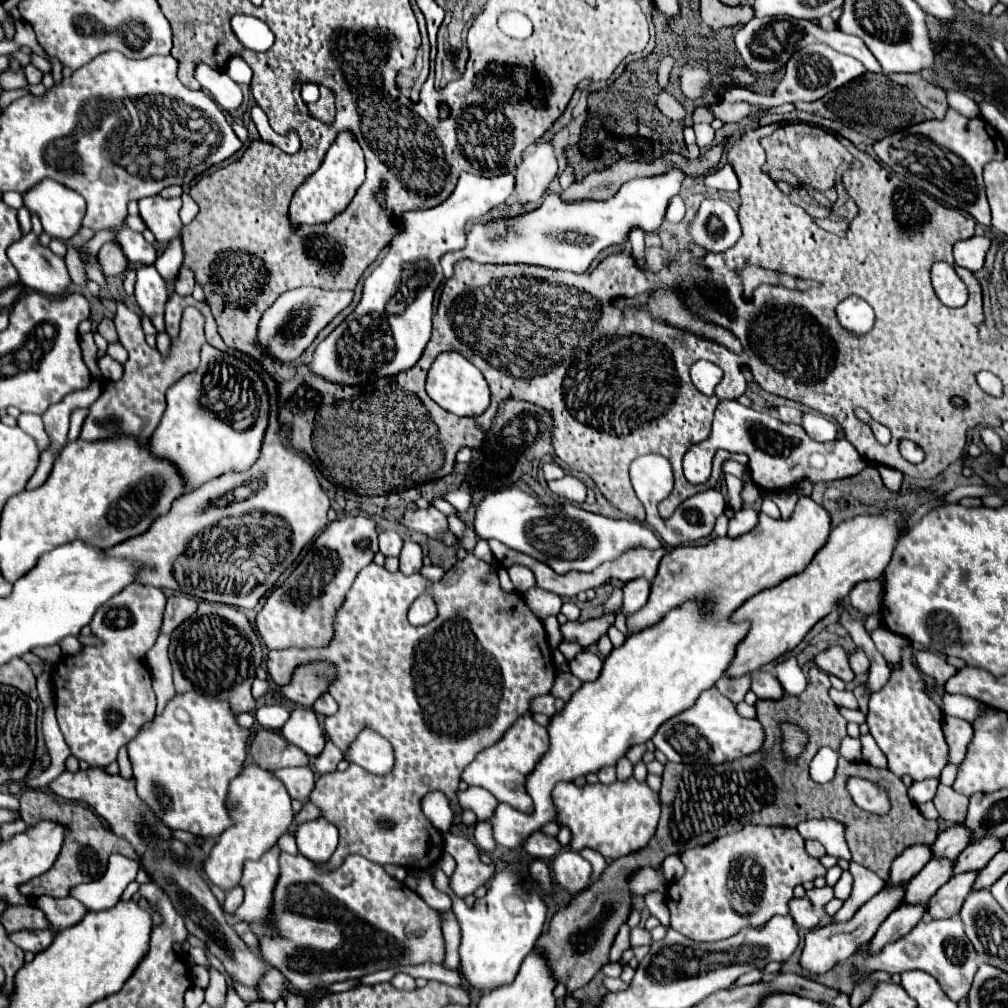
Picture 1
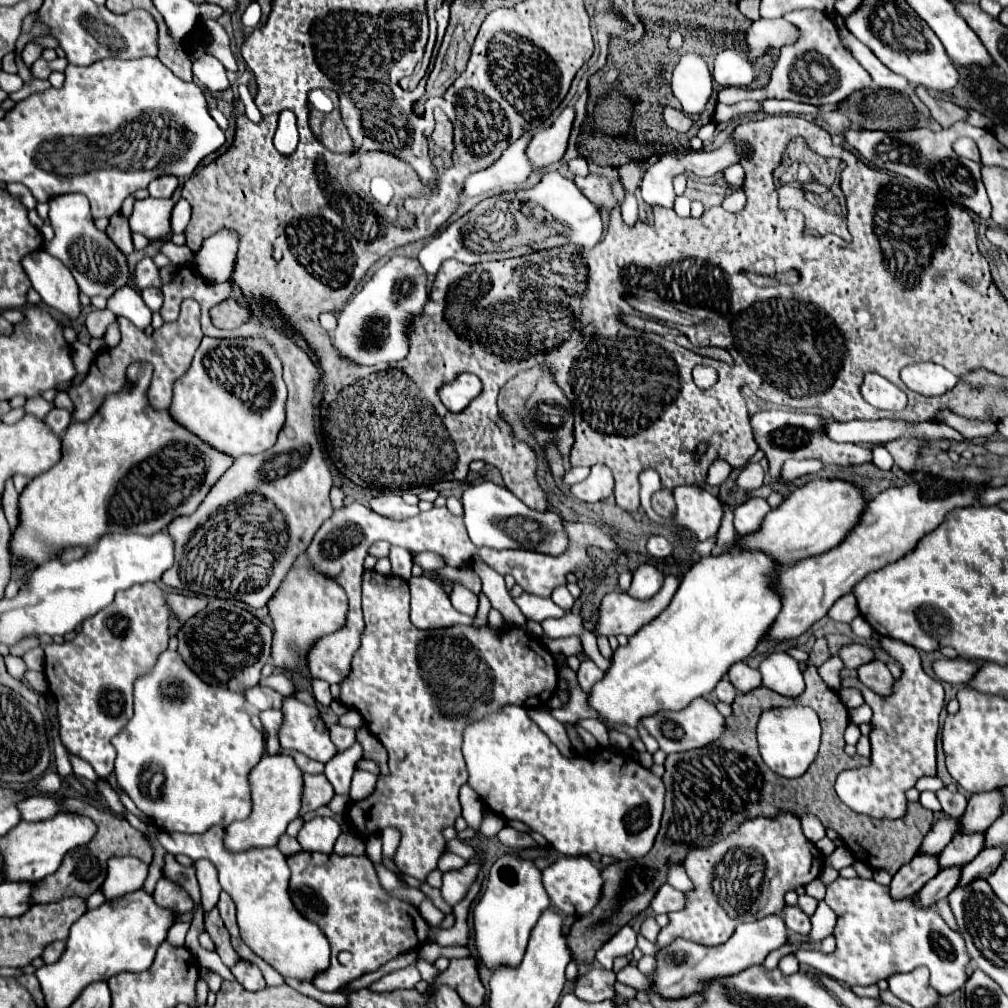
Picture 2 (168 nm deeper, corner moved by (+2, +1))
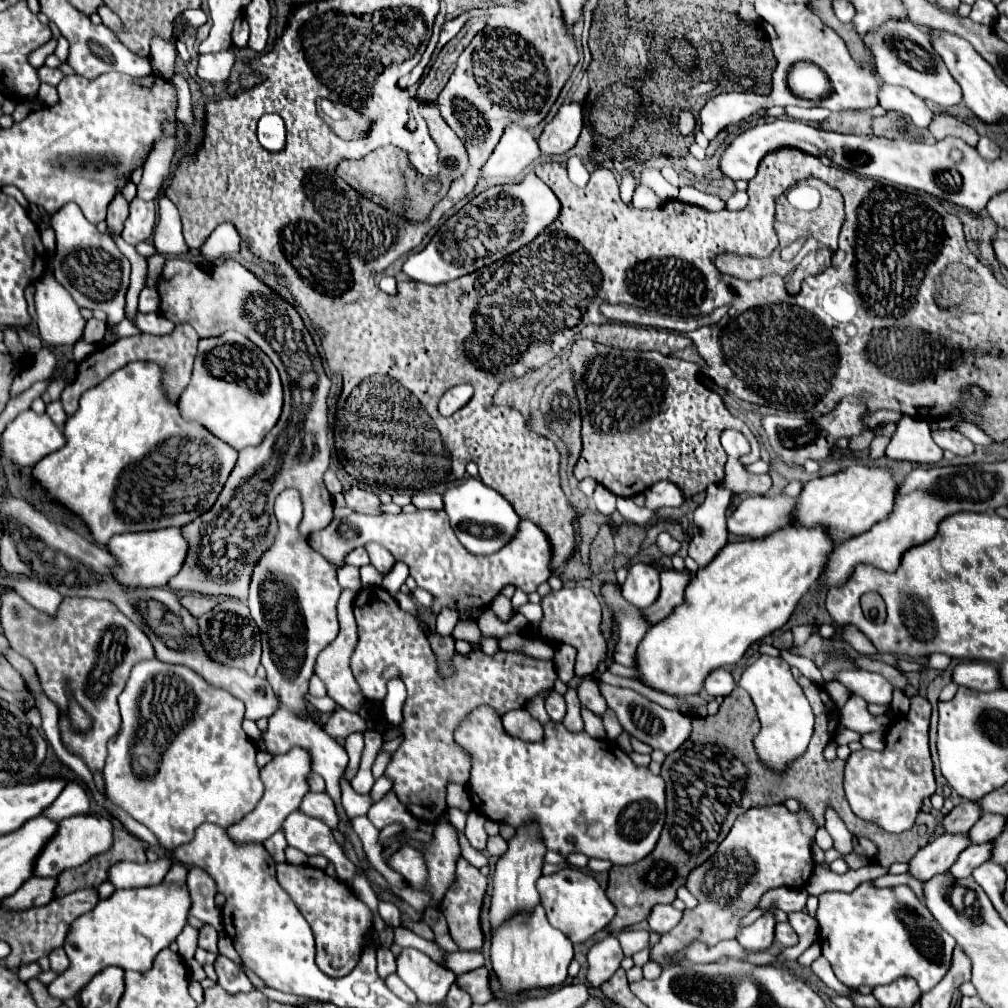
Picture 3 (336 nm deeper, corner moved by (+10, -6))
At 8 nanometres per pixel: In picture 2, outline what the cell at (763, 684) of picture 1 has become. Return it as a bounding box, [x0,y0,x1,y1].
[726,663,760,691]

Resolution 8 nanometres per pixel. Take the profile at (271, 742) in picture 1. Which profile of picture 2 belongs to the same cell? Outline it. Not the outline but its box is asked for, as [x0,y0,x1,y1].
[282,749,324,773]

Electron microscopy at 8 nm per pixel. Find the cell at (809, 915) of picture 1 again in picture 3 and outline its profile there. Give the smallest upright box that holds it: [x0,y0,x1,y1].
[776,922,798,946]

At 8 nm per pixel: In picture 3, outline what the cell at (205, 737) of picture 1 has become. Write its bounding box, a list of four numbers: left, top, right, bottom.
[102,658,264,850]

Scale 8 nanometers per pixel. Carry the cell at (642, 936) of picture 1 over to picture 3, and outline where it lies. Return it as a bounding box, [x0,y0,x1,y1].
[588,936,624,988]

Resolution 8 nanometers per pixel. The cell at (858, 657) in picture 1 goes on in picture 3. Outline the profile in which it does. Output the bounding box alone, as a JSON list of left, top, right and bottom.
[836,670,892,704]

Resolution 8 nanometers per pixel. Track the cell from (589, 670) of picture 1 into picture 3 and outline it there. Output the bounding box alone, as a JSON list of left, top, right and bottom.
[576,678,608,716]

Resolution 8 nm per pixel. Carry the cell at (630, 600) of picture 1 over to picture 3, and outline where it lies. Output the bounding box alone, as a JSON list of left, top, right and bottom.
[622,564,660,608]

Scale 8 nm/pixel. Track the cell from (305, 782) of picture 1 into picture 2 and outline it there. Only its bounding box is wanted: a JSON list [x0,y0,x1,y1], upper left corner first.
[300,773,334,815]

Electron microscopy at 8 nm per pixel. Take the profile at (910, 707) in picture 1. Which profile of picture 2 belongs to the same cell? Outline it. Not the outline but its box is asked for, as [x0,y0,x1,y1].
[836,637,944,819]

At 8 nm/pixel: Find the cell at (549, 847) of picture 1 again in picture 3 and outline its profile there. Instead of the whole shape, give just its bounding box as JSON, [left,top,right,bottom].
[488,836,508,856]

